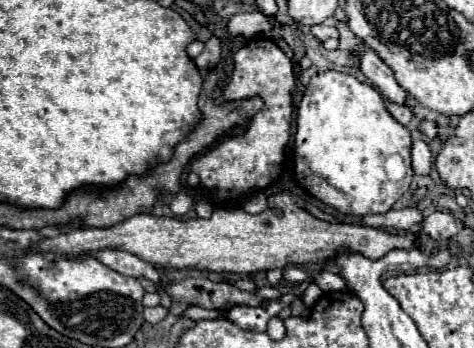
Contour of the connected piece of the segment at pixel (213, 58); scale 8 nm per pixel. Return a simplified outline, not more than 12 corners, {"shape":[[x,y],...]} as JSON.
{"shape":[[211,36],[195,58],[197,68],[213,68],[219,62],[219,40]]}

